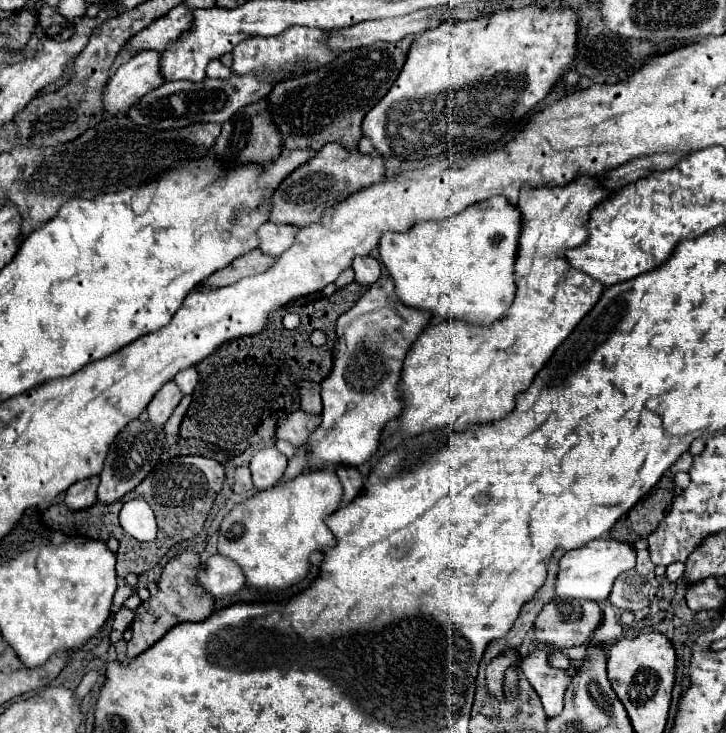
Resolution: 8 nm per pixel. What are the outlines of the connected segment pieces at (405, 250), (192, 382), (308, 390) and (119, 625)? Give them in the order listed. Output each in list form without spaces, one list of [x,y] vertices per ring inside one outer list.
[[[489,197],[481,203],[467,207],[465,211],[439,221],[417,223],[407,233],[383,233],[379,243],[381,265],[389,271],[395,283],[395,295],[399,301],[413,309],[423,309],[433,317],[459,319],[475,327],[485,327],[503,317],[515,299],[513,263],[517,253],[517,237],[521,231],[521,213],[517,207],[507,205],[503,197]]]
[[[195,367],[179,371],[175,375],[175,383],[177,383],[177,387],[181,389],[183,395],[191,395],[193,389],[195,389],[195,385],[197,385],[197,371],[195,371]]]
[[[303,381],[301,383],[301,409],[311,413],[311,415],[319,415],[323,405],[321,405],[321,387],[317,383],[311,381]]]
[[[121,607],[121,609],[115,613],[113,629],[117,629],[117,631],[125,631],[125,629],[131,627],[131,623],[133,623],[133,609]]]

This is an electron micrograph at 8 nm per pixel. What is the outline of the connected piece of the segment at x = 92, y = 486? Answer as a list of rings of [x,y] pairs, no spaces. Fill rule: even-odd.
[[[91,477],[91,479],[83,479],[75,485],[71,485],[67,489],[65,495],[65,505],[69,509],[87,509],[97,501],[97,485],[99,485],[99,477]]]

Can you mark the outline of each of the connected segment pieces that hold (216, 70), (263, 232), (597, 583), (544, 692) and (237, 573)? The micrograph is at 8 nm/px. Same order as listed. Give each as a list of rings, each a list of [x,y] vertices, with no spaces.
[[[211,61],[211,65],[207,65],[207,77],[209,79],[229,79],[231,71],[223,67],[221,61]]]
[[[265,223],[259,227],[257,237],[259,237],[259,249],[271,257],[281,255],[293,245],[295,233],[299,229],[293,225],[275,225],[275,223]]]
[[[611,539],[589,541],[585,547],[567,551],[559,559],[559,571],[557,571],[557,579],[555,579],[555,595],[603,603],[603,601],[607,601],[615,579],[633,567],[635,567],[635,553],[633,553],[631,543],[619,543],[619,541],[611,541]]]
[[[535,649],[527,657],[521,659],[523,675],[539,693],[543,709],[547,717],[555,717],[563,711],[563,697],[567,685],[571,683],[571,675],[565,669],[555,669],[549,663],[549,653],[545,649]]]
[[[217,553],[199,567],[197,581],[207,595],[211,595],[213,599],[223,599],[235,595],[243,587],[245,577],[231,559]]]

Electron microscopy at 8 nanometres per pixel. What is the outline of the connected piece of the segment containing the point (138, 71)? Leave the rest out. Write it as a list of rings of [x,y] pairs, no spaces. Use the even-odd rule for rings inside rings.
[[[141,51],[121,65],[103,87],[103,111],[127,113],[145,93],[163,85],[159,75],[159,51]]]

